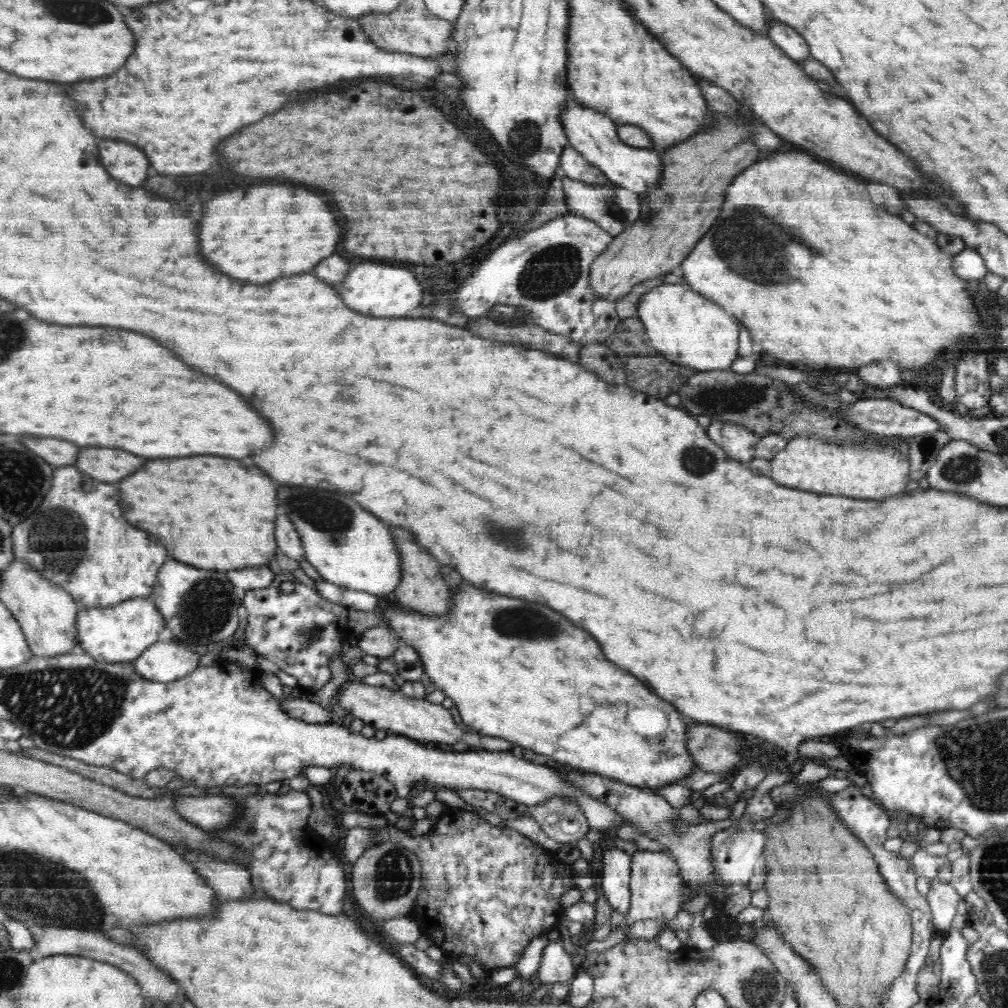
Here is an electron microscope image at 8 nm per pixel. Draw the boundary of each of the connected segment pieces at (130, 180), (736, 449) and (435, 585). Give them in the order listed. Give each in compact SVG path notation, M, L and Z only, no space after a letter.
M104 140L102 144L98 144L98 150L100 162L104 162L112 178L124 182L126 186L140 186L146 180L150 164L138 148L124 142Z
M711 421L705 428L707 435L718 446L726 450L728 456L740 462L748 462L754 458L754 448L758 444L759 436L737 424L722 421Z
M396 528L395 546L398 547L399 557L402 558L402 577L395 588L395 598L410 611L424 613L428 616L444 616L451 610L451 594L454 590L449 589L446 582L438 571L438 562L424 550L418 548L412 534L408 530Z

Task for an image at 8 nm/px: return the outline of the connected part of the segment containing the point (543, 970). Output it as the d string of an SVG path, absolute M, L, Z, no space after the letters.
M562 941L548 943L542 954L542 962L537 967L538 975L534 978L536 982L558 983L569 982L578 972L574 965L574 956L566 953Z

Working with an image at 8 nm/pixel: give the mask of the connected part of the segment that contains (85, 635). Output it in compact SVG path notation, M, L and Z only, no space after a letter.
M153 593L150 596L129 598L114 606L82 608L76 615L79 651L104 662L135 661L158 640L164 630L163 614L156 608Z

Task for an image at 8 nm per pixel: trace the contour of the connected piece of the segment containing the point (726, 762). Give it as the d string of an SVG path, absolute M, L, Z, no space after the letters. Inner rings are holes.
M692 726L688 730L688 753L696 760L696 768L704 772L726 772L743 757L740 740L726 730L714 726Z

